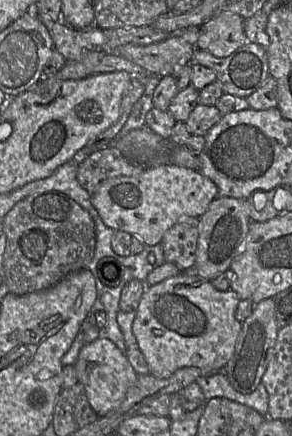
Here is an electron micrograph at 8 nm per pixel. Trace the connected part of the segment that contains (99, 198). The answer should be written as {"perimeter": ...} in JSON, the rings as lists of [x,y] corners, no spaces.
{"perimeter":[[[165,164],[147,168],[140,175],[110,179],[91,195],[92,204],[105,225],[136,235],[146,245],[155,246],[182,218],[201,217],[218,196],[218,186],[199,170]]]}

